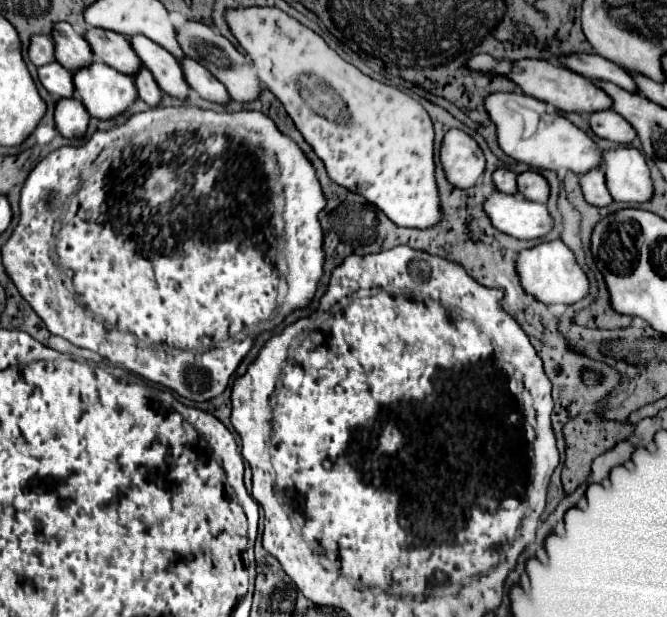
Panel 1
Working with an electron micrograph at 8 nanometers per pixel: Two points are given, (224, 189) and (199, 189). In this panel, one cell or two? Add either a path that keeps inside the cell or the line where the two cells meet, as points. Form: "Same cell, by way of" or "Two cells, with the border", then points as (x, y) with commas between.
Same cell, by way of (216, 172), (209, 179)

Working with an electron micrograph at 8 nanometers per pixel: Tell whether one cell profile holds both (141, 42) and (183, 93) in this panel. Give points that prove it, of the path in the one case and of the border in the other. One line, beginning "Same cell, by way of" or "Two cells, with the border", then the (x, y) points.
Same cell, by way of (171, 73)

